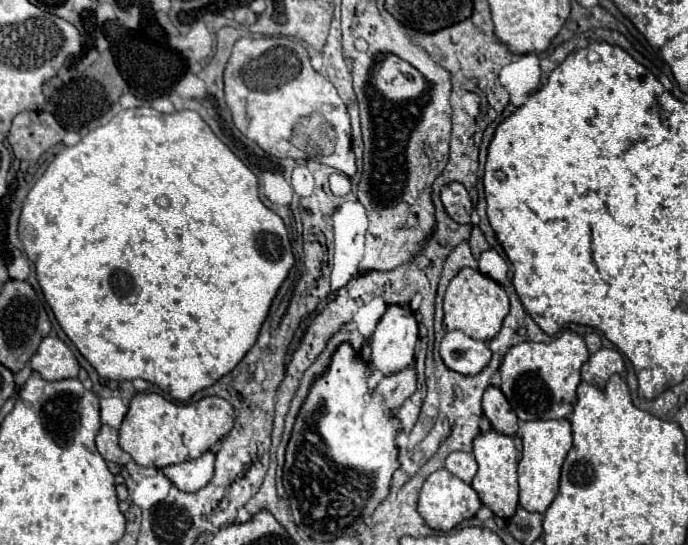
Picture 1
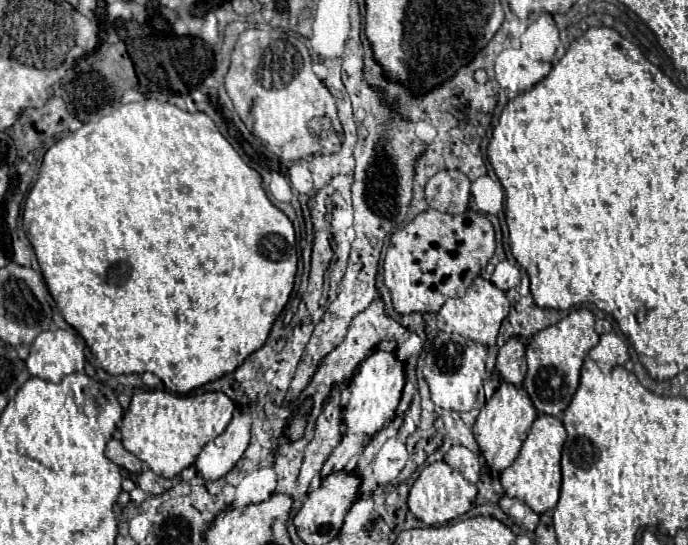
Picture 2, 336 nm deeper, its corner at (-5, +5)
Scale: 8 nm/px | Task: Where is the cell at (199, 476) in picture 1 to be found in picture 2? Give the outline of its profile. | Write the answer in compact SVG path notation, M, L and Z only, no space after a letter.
M240 410L238 414L234 414L228 428L202 448L196 460L196 470L202 474L202 478L218 480L236 466L236 462L248 448L250 424L252 420L248 412Z

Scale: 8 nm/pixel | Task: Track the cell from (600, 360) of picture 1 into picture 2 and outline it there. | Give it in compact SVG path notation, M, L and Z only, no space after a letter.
M608 332L600 336L600 342L590 350L590 358L598 362L602 372L610 372L614 366L628 362L628 346L622 336Z

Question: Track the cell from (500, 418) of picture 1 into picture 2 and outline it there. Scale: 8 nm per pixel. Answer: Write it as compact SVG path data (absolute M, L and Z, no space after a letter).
M512 336L506 340L506 344L498 352L496 370L500 372L500 378L504 382L512 382L514 386L520 386L526 376L526 360L524 360L526 346L520 342L518 336Z

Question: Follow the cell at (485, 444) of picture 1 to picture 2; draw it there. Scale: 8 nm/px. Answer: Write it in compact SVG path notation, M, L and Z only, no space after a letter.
M502 382L498 386L498 390L494 392L494 396L480 410L480 418L474 424L474 438L480 446L482 456L486 458L486 464L492 470L502 472L504 468L508 468L514 462L514 458L520 452L522 442L526 440L526 434L530 432L534 418L536 418L536 410L534 410L534 404L530 402L530 398L526 398L526 390L522 386Z

